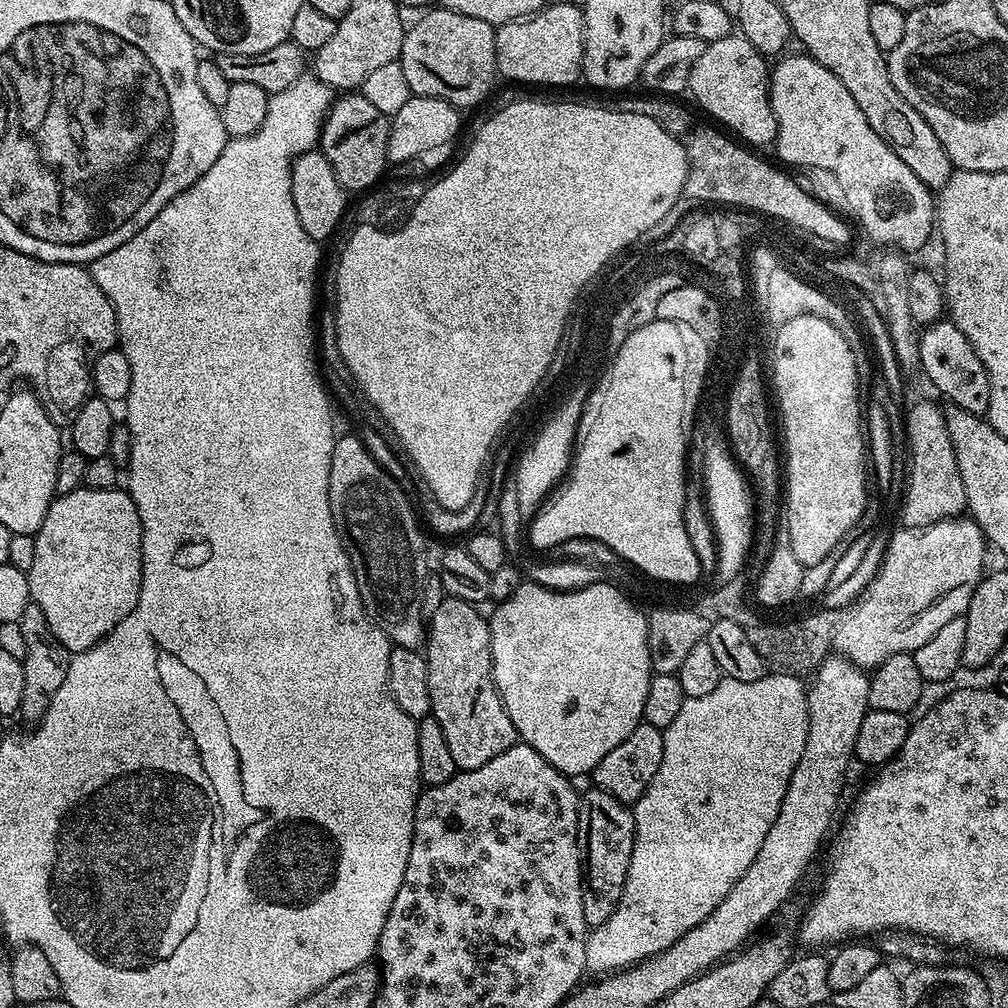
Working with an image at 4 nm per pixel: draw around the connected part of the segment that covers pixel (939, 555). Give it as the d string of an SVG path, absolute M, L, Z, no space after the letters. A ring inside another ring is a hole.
M971 518L939 520L925 528L901 527L899 531L891 533L884 560L868 584L867 591L840 612L838 630L834 634L834 643L843 648L841 656L865 670L875 670L894 654L916 652L918 646L930 642L930 638L934 638L934 634L938 634L946 622L963 616L986 572L984 532Z

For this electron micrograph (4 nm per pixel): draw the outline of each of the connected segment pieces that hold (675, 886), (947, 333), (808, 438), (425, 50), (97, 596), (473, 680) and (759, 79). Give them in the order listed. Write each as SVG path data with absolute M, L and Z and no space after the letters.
M766 674L758 682L738 682L721 678L718 686L714 686L711 694L702 698L685 698L682 702L682 710L670 722L668 728L663 729L664 745L662 746L662 766L658 774L646 786L642 798L634 806L632 817L636 823L634 834L634 850L630 854L630 866L626 874L626 882L622 890L622 898L610 914L610 918L604 924L595 925L589 931L586 942L586 969L589 973L611 974L617 970L623 970L657 956L664 952L682 934L686 934L694 926L698 926L712 911L720 905L722 898L730 894L730 890L746 874L750 862L758 858L758 850L762 850L762 842L766 842L766 834L770 834L770 826L774 826L774 818L778 818L778 810L782 806L782 798L786 798L786 786L790 786L790 774L794 774L794 766L798 766L798 758L802 758L802 750L806 746L806 734L808 733L808 694L806 684L799 676L782 676L779 674Z
M941 318L920 332L920 367L929 376L931 387L940 391L947 403L977 414L987 413L990 406L990 382L974 346L954 326L951 319Z
M790 318L776 334L770 380L772 384L776 383L780 416L784 419L782 452L783 455L784 452L788 455L786 527L790 534L790 546L794 549L798 562L805 566L812 565L835 553L844 536L862 518L869 495L864 488L866 436L862 431L862 404L860 408L860 392L856 389L856 363L848 339L834 330L830 322L822 322L822 318Z
M439 6L430 8L413 28L411 25L404 33L398 62L402 66L402 74L406 74L406 86L411 95L442 98L455 108L467 110L482 103L491 94L496 80L498 81L496 28L490 22L482 22L482 18L470 18L470 14L458 14L454 10Z
M81 486L70 494L57 495L53 499L50 510L46 510L46 518L42 522L42 526L34 535L36 538L34 566L30 566L30 570L27 572L32 603L38 606L38 610L42 610L42 614L46 614L46 626L50 626L50 634L54 634L54 638L58 638L58 642L62 642L62 646L66 646L68 653L85 652L90 646L97 644L103 636L110 634L110 630L114 630L114 626L118 626L118 622L122 622L122 618L126 618L126 614L130 614L130 610L134 610L134 606L138 606L140 587L142 586L142 526L138 518L138 510L127 491L121 490L119 487L110 490L94 490Z
M448 596L437 611L435 611L432 619L426 624L426 659L428 662L428 681L430 682L430 706L432 707L431 716L438 722L438 726L442 726L442 734L446 734L446 743L450 746L450 755L453 756L457 769L469 772L478 766L486 766L486 762L490 762L490 758L498 758L498 754L502 754L502 750L510 750L512 744L517 743L516 727L514 722L510 722L510 714L506 714L504 703L500 697L500 691L496 688L496 683L492 677L492 643L490 642L490 630L488 629L488 620L480 613L481 609L475 604L459 600L453 596Z
M729 34L726 38L718 38L705 43L702 58L698 58L698 62L690 65L688 92L696 99L696 104L702 111L709 112L717 120L713 120L717 125L723 126L733 137L739 138L745 145L760 150L763 144L771 145L776 139L776 119L768 97L769 75L770 64L762 53L754 50L754 46L750 46L750 42L746 42L744 36Z

